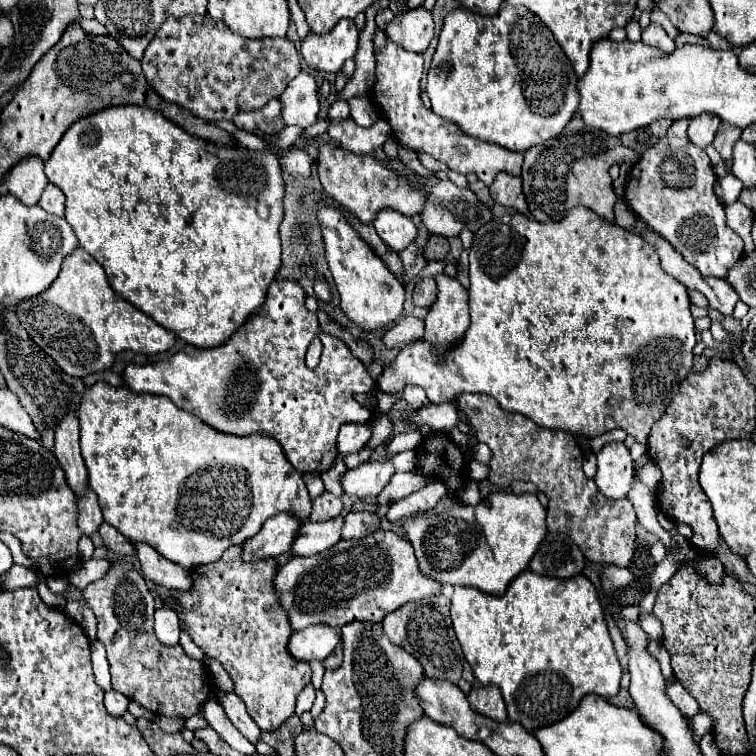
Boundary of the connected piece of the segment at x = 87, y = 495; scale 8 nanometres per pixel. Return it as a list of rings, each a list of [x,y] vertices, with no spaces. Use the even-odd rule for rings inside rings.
[[[86,486],[84,494],[76,496],[76,508],[78,508],[78,526],[86,536],[92,536],[98,526],[104,522],[100,506],[98,506],[98,496],[90,486]]]

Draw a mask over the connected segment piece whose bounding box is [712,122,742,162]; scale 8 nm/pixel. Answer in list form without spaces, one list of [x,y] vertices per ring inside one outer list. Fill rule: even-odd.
[[[726,122],[720,124],[720,130],[716,132],[716,138],[712,142],[712,146],[718,150],[718,154],[724,158],[724,160],[732,160],[732,148],[736,144],[736,140],[740,140],[740,134],[742,130],[738,126],[730,126]]]

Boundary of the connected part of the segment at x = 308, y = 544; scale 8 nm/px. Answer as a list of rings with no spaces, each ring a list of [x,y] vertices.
[[[336,516],[326,522],[306,522],[302,524],[302,530],[292,546],[292,552],[296,556],[314,556],[318,552],[328,550],[330,546],[338,544],[342,540],[342,526],[344,518]]]

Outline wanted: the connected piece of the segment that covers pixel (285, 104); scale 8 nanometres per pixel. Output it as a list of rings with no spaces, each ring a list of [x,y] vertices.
[[[300,72],[280,96],[282,102],[282,122],[286,126],[308,128],[316,122],[320,100],[314,78],[308,72]]]

